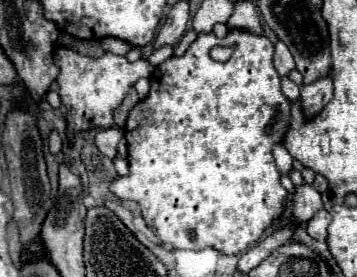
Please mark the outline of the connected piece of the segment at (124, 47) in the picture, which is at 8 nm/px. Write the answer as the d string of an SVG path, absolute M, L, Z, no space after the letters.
M104 38L102 48L106 52L112 52L112 54L126 54L132 46L128 42L124 42L124 40L118 40L118 38Z

